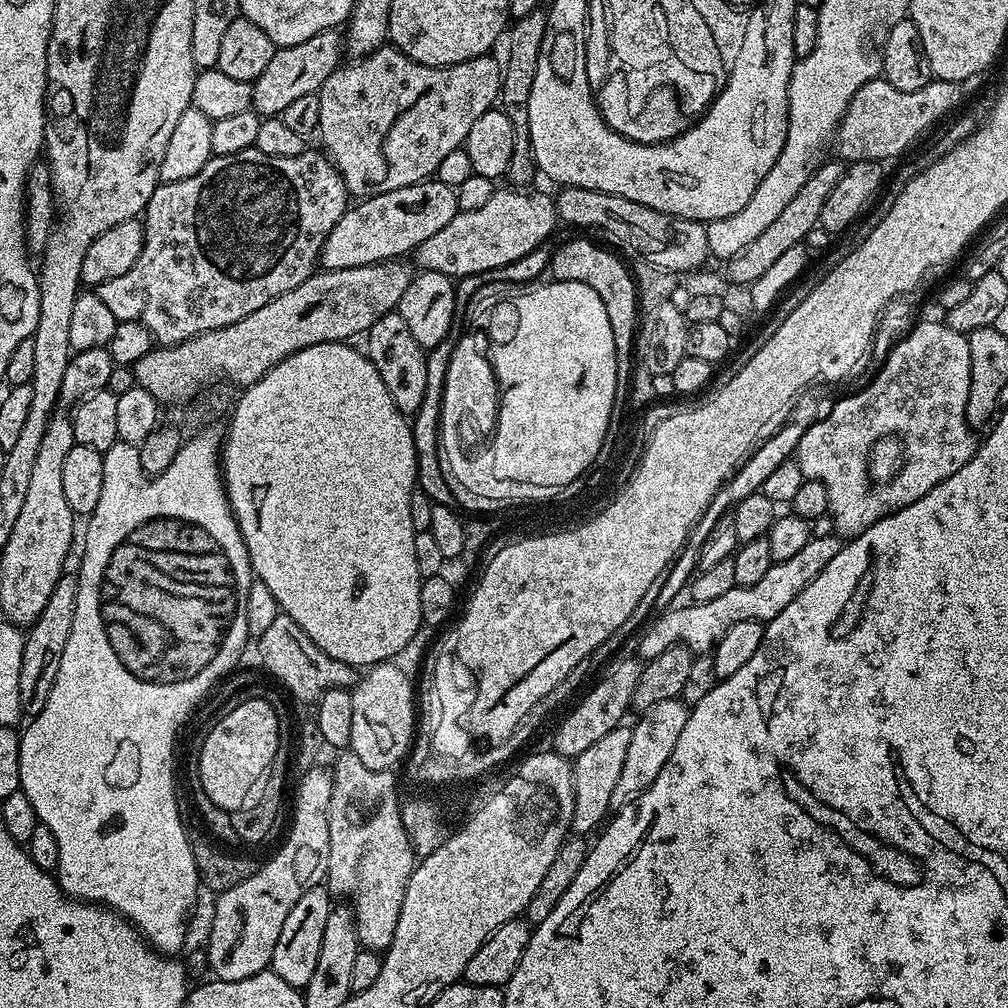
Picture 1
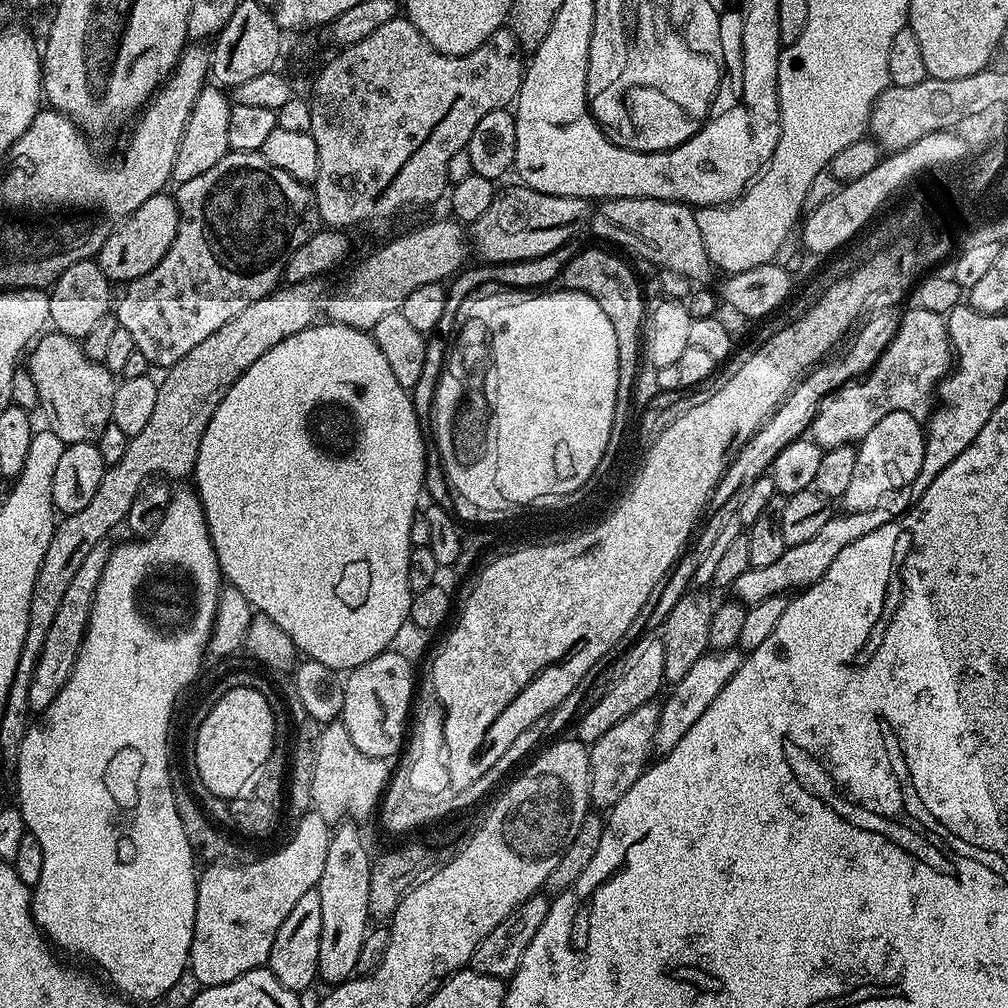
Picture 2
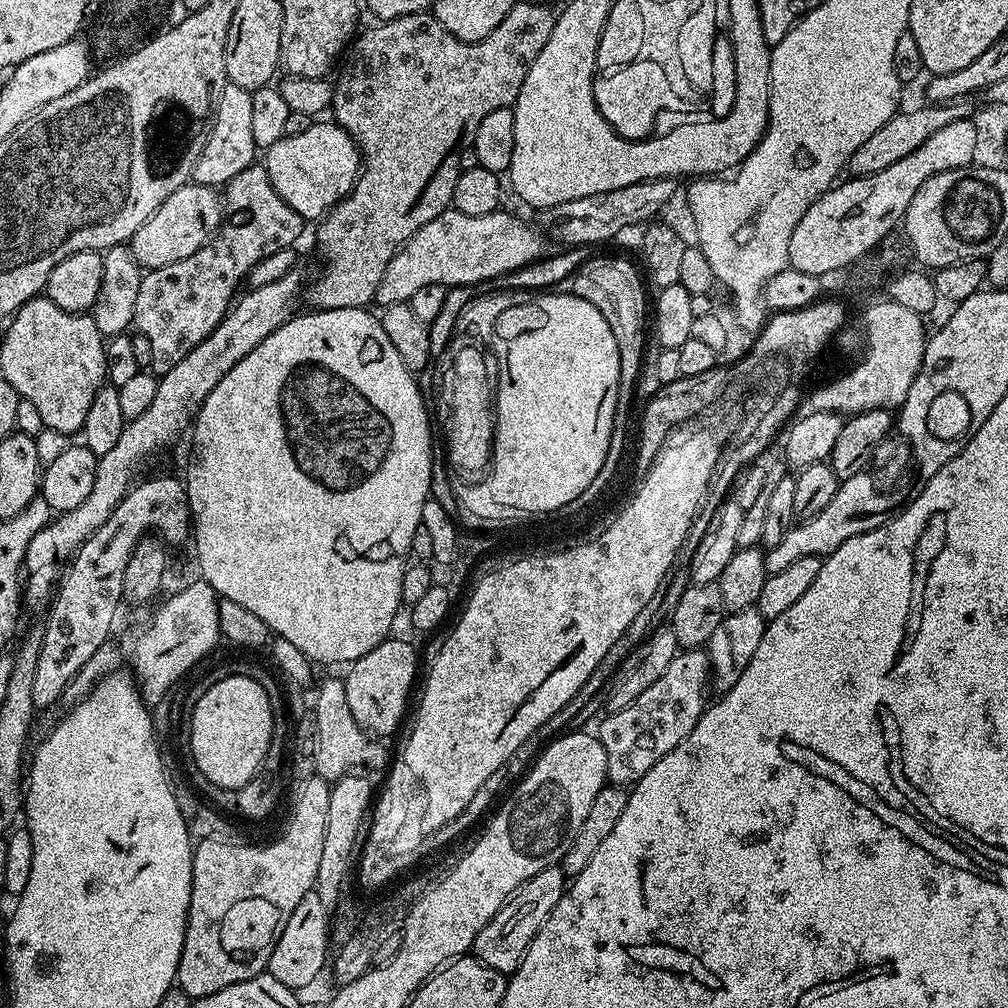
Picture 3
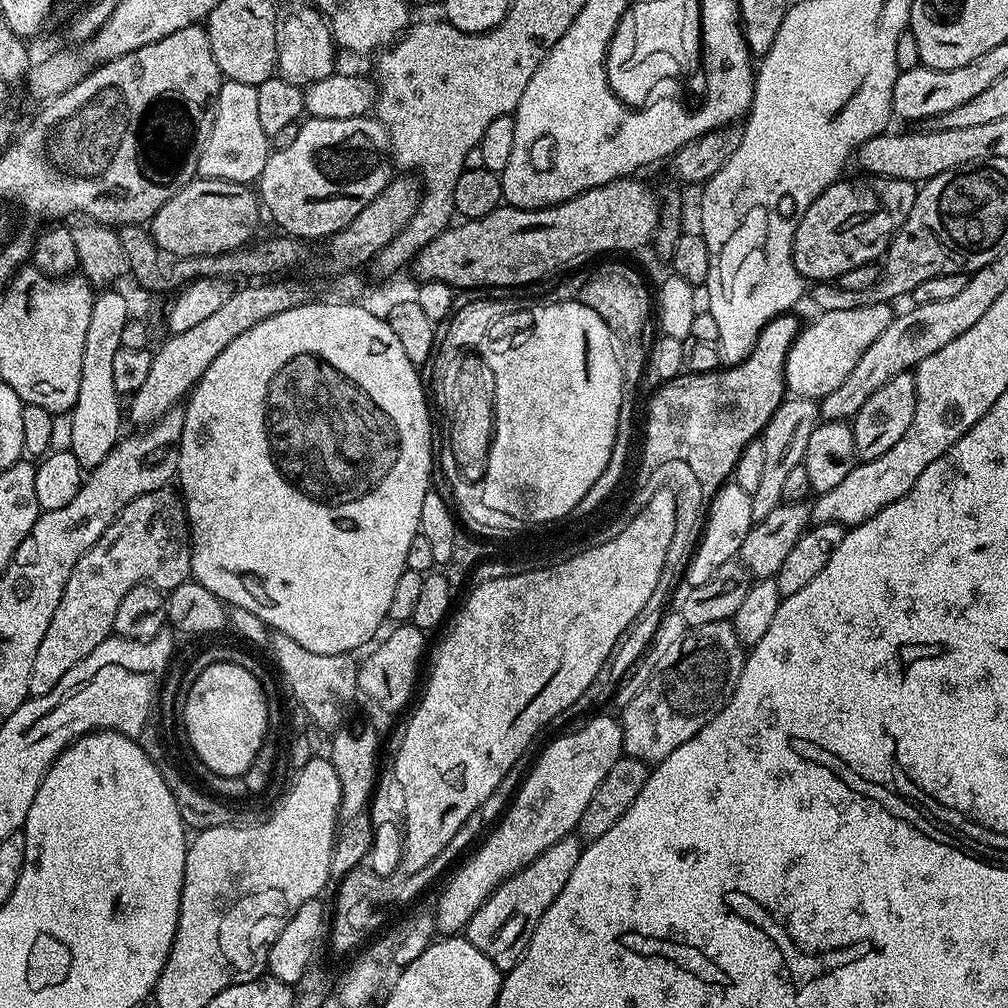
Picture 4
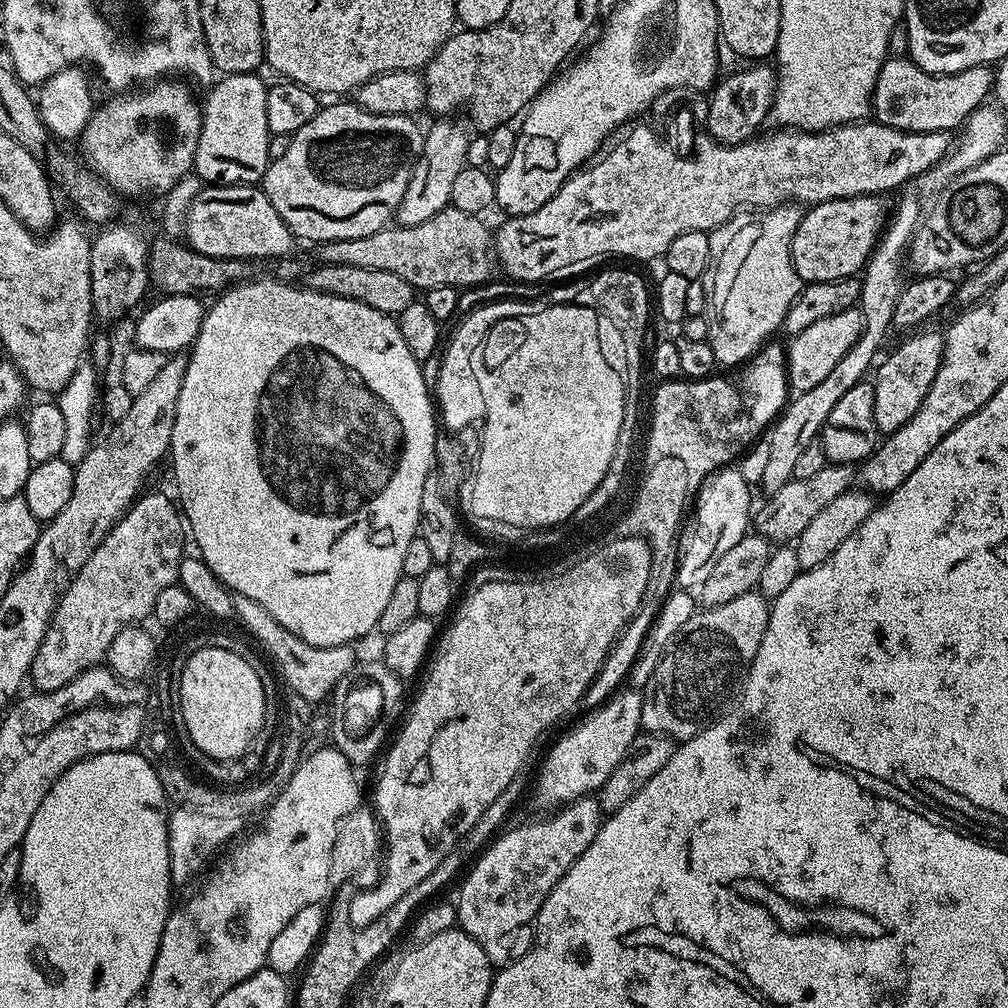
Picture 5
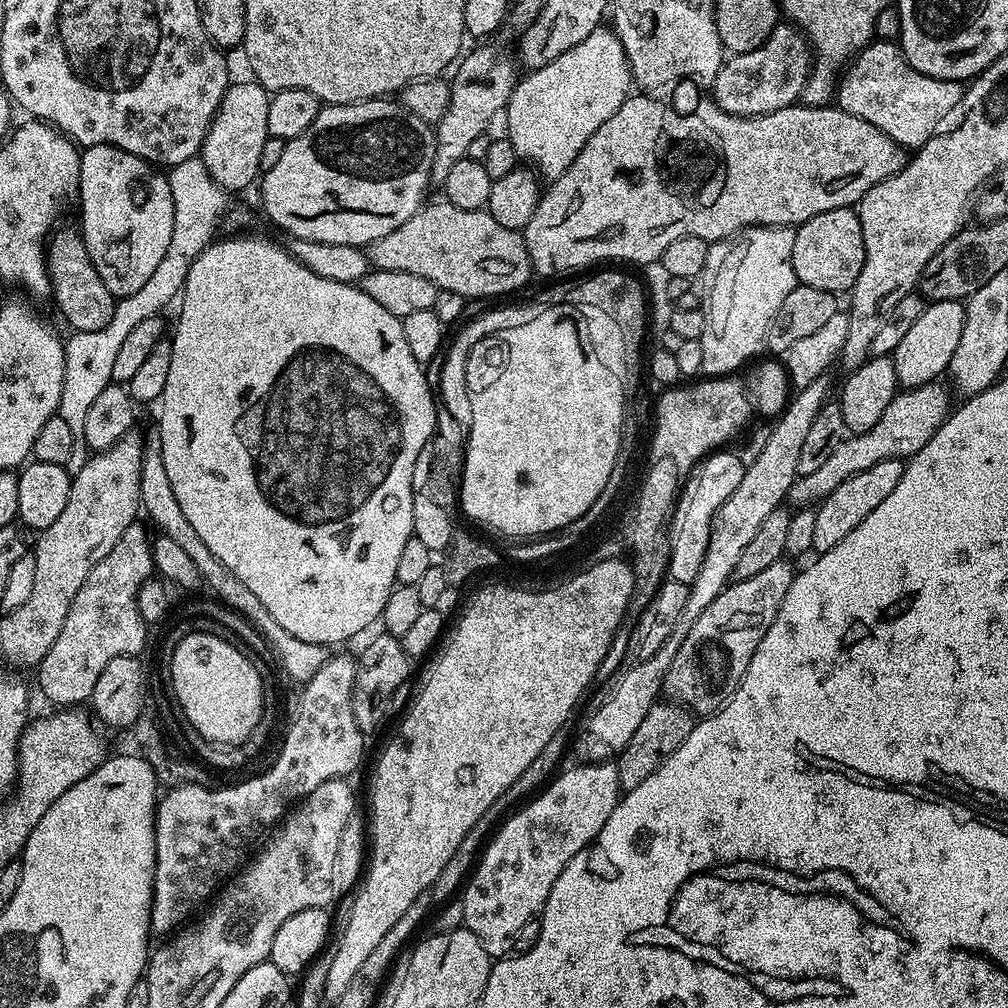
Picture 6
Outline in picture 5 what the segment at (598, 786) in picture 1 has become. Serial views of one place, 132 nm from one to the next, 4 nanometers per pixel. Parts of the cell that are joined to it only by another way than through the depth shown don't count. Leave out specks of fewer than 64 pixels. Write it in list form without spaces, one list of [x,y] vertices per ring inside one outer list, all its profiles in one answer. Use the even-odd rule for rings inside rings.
[[[753,590],[746,594],[738,594],[734,602],[722,602],[722,606],[713,608],[701,607],[678,630],[675,640],[664,651],[664,656],[658,662],[654,674],[650,674],[647,684],[642,689],[641,729],[654,732],[657,736],[670,736],[673,741],[683,742],[691,736],[696,736],[709,724],[716,723],[721,715],[724,703],[732,696],[732,691],[743,685],[748,668],[754,662],[754,654],[758,654],[758,646],[762,646],[762,638],[768,625],[769,601]]]

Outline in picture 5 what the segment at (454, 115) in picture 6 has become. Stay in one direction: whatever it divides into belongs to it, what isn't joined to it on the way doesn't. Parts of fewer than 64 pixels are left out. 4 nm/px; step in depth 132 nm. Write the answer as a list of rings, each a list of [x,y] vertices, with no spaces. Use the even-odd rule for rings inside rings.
[[[436,118],[431,122],[432,129],[424,132],[424,149],[416,159],[416,165],[412,167],[406,194],[394,213],[395,223],[401,228],[418,226],[418,222],[426,222],[426,218],[434,218],[434,214],[449,207],[452,203],[450,190],[454,187],[458,174],[466,167],[469,129],[464,129],[456,118]]]

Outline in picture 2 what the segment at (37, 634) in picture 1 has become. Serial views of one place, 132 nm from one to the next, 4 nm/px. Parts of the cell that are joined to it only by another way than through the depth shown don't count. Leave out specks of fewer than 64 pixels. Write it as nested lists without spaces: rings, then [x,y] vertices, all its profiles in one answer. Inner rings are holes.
[[[107,543],[94,546],[90,554],[82,562],[82,566],[74,574],[66,595],[62,597],[62,603],[58,606],[58,614],[46,634],[46,642],[42,646],[42,654],[38,658],[38,666],[32,675],[30,682],[30,698],[28,710],[32,714],[42,714],[58,698],[58,690],[66,686],[66,678],[70,678],[70,670],[74,670],[74,662],[80,653],[80,647],[84,641],[84,631],[88,628],[88,619],[92,603],[98,590],[98,582],[102,578],[102,570],[106,570],[106,562],[110,558],[112,548]]]

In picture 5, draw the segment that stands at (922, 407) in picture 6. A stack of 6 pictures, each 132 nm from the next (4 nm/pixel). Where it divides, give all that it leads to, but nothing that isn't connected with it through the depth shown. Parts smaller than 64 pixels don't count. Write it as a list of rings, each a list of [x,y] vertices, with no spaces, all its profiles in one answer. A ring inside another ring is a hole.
[[[825,464],[818,474],[810,478],[798,478],[786,482],[782,490],[771,493],[764,505],[757,507],[754,512],[754,528],[759,535],[769,542],[794,542],[806,530],[806,525],[811,522],[820,511],[826,507],[838,494],[849,491],[854,484],[854,472],[847,464]]]

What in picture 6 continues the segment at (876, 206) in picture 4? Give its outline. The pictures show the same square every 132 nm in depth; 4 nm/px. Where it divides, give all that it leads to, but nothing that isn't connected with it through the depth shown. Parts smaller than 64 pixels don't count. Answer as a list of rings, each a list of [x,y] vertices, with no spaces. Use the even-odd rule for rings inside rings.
[[[852,208],[826,210],[796,228],[794,238],[794,274],[799,283],[837,294],[847,293],[862,274],[864,243],[859,215]]]

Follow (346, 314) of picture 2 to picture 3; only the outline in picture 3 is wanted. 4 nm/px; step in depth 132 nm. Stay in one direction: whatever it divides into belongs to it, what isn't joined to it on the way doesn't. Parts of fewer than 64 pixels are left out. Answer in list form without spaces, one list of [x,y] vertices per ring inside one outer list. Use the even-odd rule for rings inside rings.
[[[451,206],[434,222],[426,222],[390,258],[390,266],[378,282],[375,303],[407,304],[409,298],[427,284],[477,286],[487,280],[499,281],[545,255],[544,236],[524,220],[505,210],[490,214],[462,214]]]

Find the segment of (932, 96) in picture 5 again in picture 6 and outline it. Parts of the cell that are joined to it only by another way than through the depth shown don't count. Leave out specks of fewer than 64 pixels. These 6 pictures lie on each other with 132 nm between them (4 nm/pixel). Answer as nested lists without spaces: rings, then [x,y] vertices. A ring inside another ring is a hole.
[[[873,39],[843,69],[834,89],[834,100],[842,110],[870,122],[870,126],[878,126],[901,148],[915,150],[937,135],[939,124],[961,107],[965,91],[959,80],[939,80],[914,70],[899,43]]]

